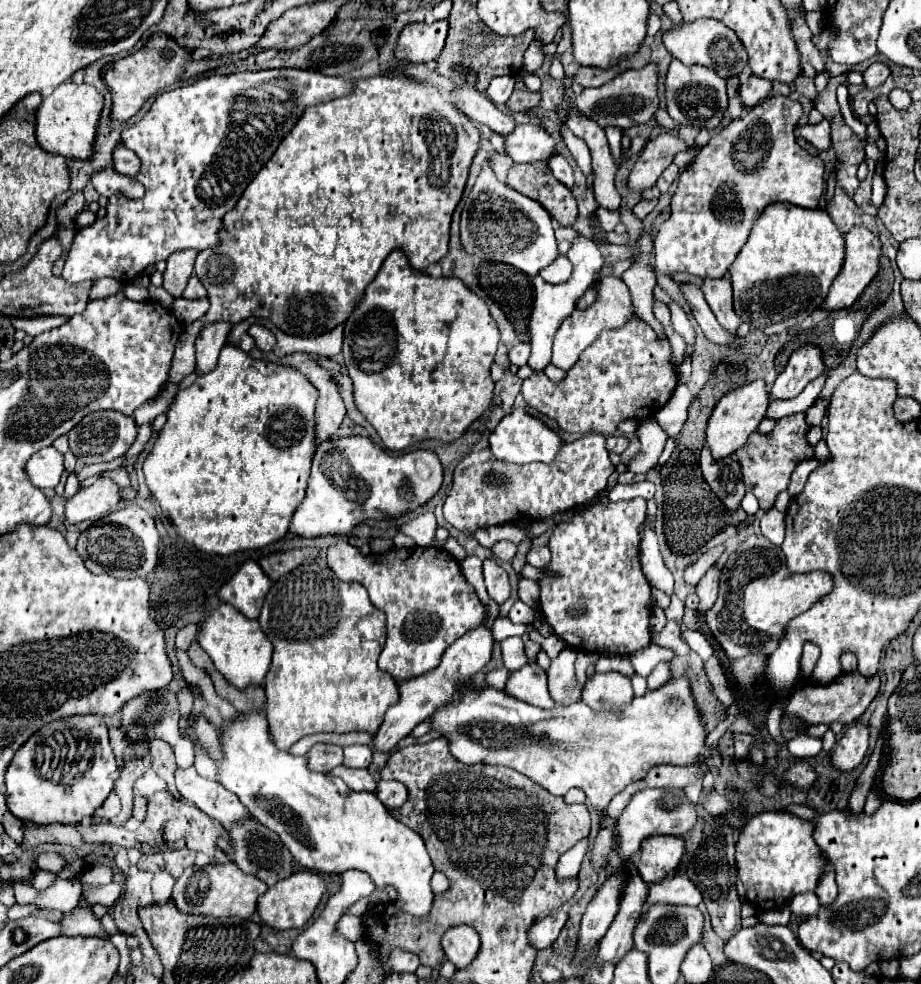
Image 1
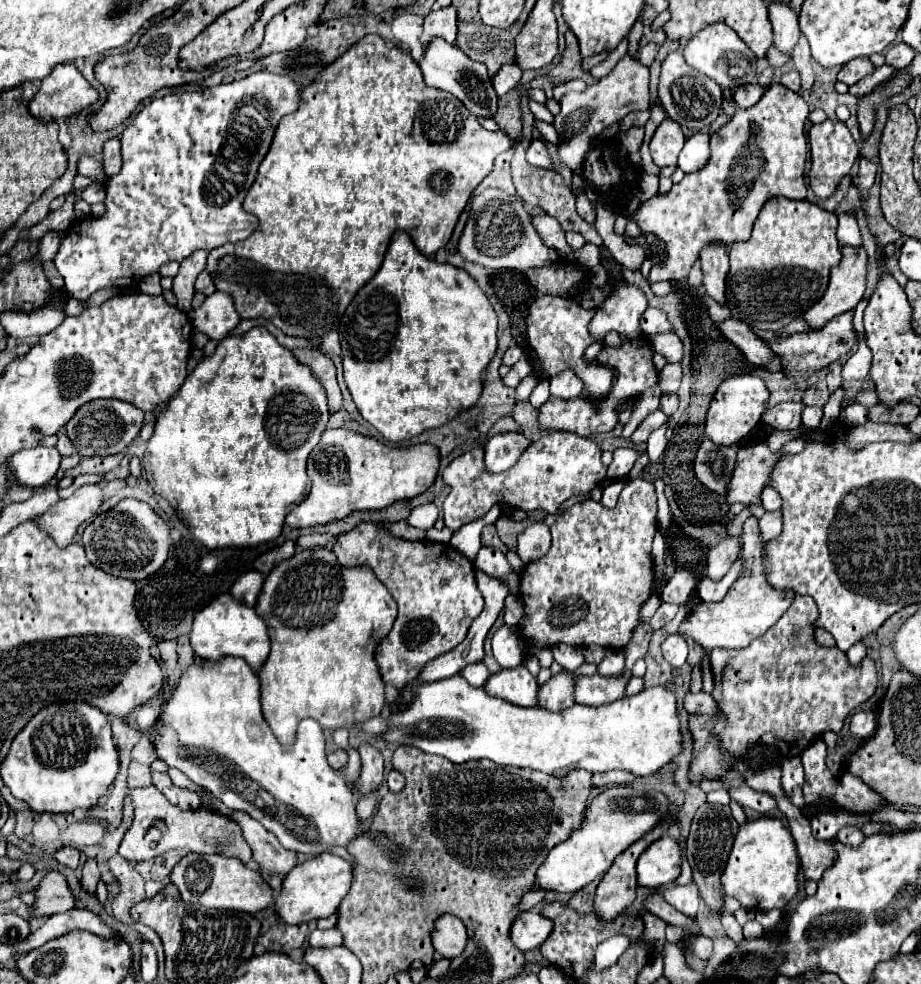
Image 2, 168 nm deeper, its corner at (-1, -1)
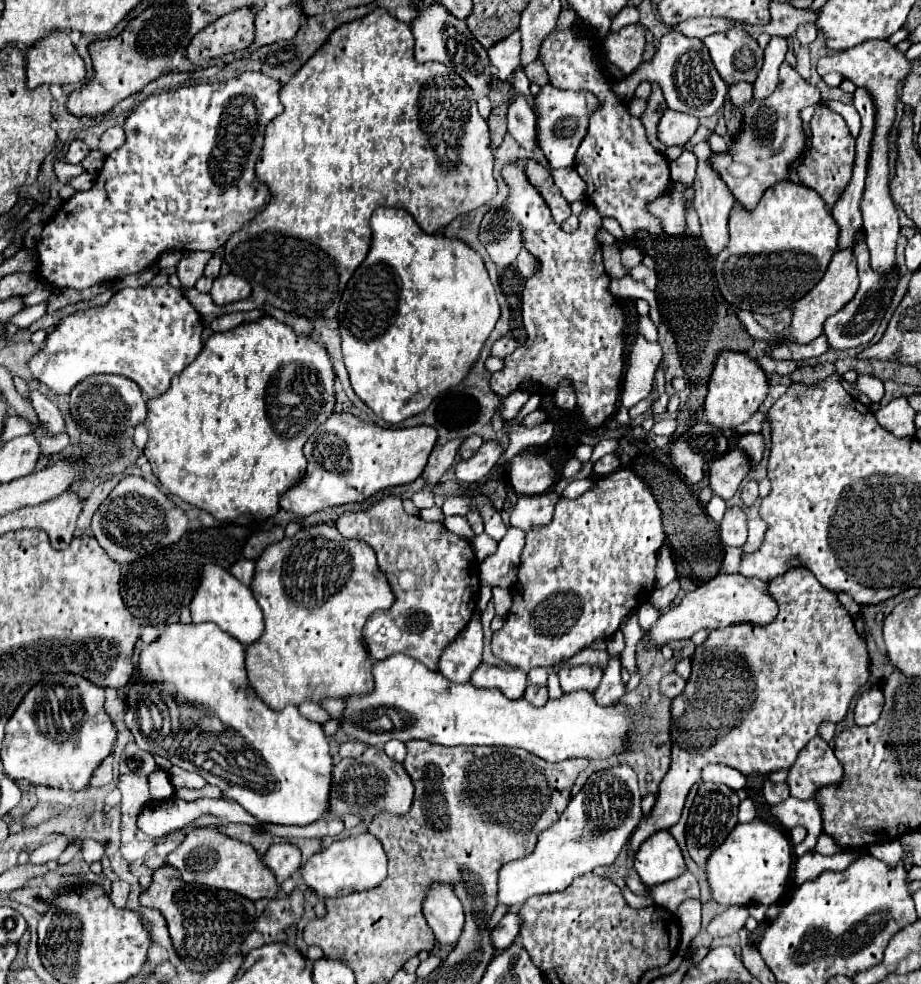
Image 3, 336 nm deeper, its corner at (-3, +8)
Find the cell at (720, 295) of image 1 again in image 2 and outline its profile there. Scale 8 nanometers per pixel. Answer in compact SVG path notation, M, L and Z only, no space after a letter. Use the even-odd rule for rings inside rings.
M721 245L705 247L701 251L701 269L703 269L703 285L707 293L719 305L725 305L725 277L729 273L727 249Z

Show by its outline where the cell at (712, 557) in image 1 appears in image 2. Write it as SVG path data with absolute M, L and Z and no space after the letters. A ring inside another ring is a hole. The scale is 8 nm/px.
M677 571L673 575L673 579L663 587L661 599L665 603L675 603L681 605L689 599L689 595L693 593L693 589L697 587L697 575L693 575L693 571Z

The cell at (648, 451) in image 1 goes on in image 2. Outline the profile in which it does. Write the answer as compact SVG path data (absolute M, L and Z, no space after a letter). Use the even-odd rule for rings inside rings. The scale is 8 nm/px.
M615 449L613 463L607 469L607 477L609 479L625 479L627 473L633 469L637 457L639 457L637 449Z

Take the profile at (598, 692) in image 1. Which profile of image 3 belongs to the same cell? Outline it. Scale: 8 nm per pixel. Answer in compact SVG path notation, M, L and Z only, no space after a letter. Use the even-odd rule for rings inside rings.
M573 666L573 668L559 668L557 674L565 694L575 690L593 692L601 682L603 670L599 666Z

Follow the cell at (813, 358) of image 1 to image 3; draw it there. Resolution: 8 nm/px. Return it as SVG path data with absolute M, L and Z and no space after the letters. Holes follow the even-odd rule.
M861 230L857 244L853 246L853 254L857 258L857 268L859 268L859 280L861 280L859 290L857 290L857 294L853 296L851 302L847 302L837 314L829 316L827 322L825 322L825 334L829 338L831 348L839 348L839 350L857 348L857 346L871 342L871 338L875 336L887 308L891 306L891 298L893 298L895 286L897 286L897 280L893 276L883 276L883 274L879 274L871 268L869 250L867 250L867 244L865 244L865 232L863 230Z

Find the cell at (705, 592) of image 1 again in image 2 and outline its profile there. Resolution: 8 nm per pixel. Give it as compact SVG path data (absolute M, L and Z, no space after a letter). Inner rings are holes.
M727 537L727 539L721 539L715 547L709 549L707 577L711 581L719 581L729 571L729 567L735 563L735 559L739 555L739 545L741 545L739 539Z

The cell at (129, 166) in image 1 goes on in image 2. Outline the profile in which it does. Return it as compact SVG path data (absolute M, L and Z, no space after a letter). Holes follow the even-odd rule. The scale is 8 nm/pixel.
M109 139L103 145L103 165L107 175L115 175L121 169L121 143L119 139Z

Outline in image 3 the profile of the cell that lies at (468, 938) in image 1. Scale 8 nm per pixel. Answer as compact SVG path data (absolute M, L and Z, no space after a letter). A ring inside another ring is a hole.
M431 882L423 900L423 916L439 944L455 944L463 932L463 908L447 882Z

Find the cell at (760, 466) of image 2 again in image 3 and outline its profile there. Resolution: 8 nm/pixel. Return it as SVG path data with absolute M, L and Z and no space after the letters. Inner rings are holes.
M735 448L711 462L709 466L709 488L715 496L729 500L737 492L741 480L749 474L751 466L743 450Z

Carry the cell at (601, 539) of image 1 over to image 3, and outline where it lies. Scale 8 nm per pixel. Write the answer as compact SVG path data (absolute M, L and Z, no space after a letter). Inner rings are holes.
M619 468L609 476L597 478L597 484L593 488L589 488L587 492L583 492L577 500L561 498L555 506L553 520L547 526L535 526L535 530L529 530L525 534L525 548L523 548L523 554L521 554L521 566L519 566L517 582L511 588L513 606L511 606L503 626L497 632L493 632L493 638L491 638L491 652L495 654L495 658L499 658L505 664L509 664L513 668L519 668L523 672L529 672L533 668L555 668L561 662L573 658L579 650L591 646L591 642L611 638L619 630L619 624L623 622L623 618L629 612L637 610L639 604L645 604L649 600L649 596L655 588L655 564L657 564L657 552L659 552L663 540L665 540L665 534L663 534L663 526L661 526L661 510L655 502L655 496L645 486L645 482L627 468Z

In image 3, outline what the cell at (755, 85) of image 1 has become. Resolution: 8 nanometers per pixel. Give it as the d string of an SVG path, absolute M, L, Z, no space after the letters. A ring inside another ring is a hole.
M737 82L735 86L729 86L729 98L735 108L749 106L753 102L753 86L747 82Z

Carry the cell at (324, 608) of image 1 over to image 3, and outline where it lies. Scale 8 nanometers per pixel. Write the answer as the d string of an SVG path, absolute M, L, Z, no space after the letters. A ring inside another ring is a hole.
M315 524L301 528L293 538L269 544L255 560L251 592L263 610L265 630L259 642L245 648L245 668L251 688L273 710L305 700L347 698L367 694L373 688L373 674L361 630L367 618L377 610L389 610L393 592L385 574L379 570L375 552L361 540L347 540L333 524Z

